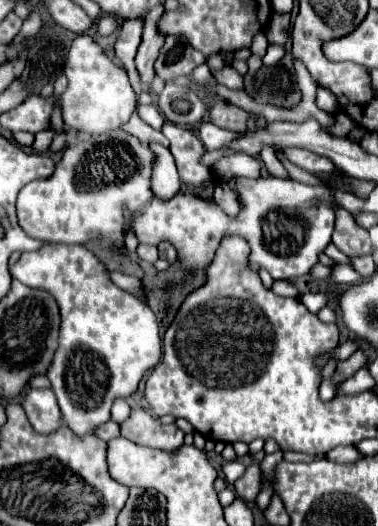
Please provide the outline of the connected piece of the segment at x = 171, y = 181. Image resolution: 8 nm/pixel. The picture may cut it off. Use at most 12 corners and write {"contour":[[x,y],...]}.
{"contour":[[150,142],[158,160],[152,190],[166,200],[180,188],[174,158],[168,148]]}

